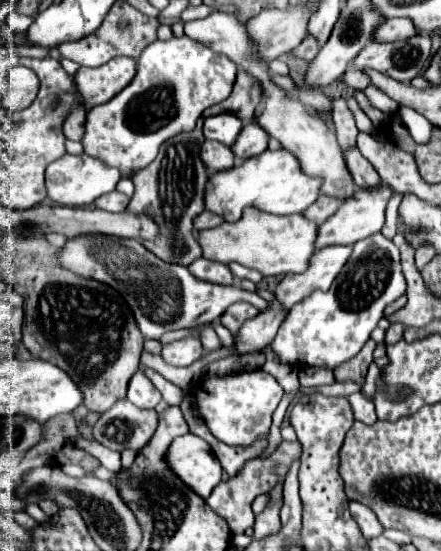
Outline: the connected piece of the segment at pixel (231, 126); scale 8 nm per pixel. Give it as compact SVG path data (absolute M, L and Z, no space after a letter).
M223 112L217 116L205 118L203 134L207 140L217 140L217 142L223 142L227 146L233 146L241 128L243 128L243 122L235 114Z

